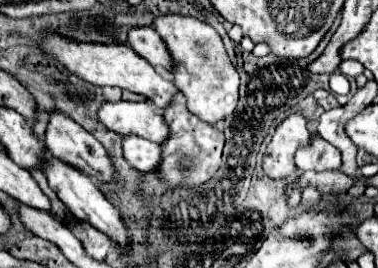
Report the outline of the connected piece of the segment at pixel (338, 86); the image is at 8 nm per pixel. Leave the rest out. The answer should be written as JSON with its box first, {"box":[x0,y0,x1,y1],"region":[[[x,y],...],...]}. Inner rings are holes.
{"box":[329,72,350,95],"region":[[[340,72],[333,73],[329,80],[330,90],[339,95],[347,95],[350,91],[350,83],[347,77]]]}

